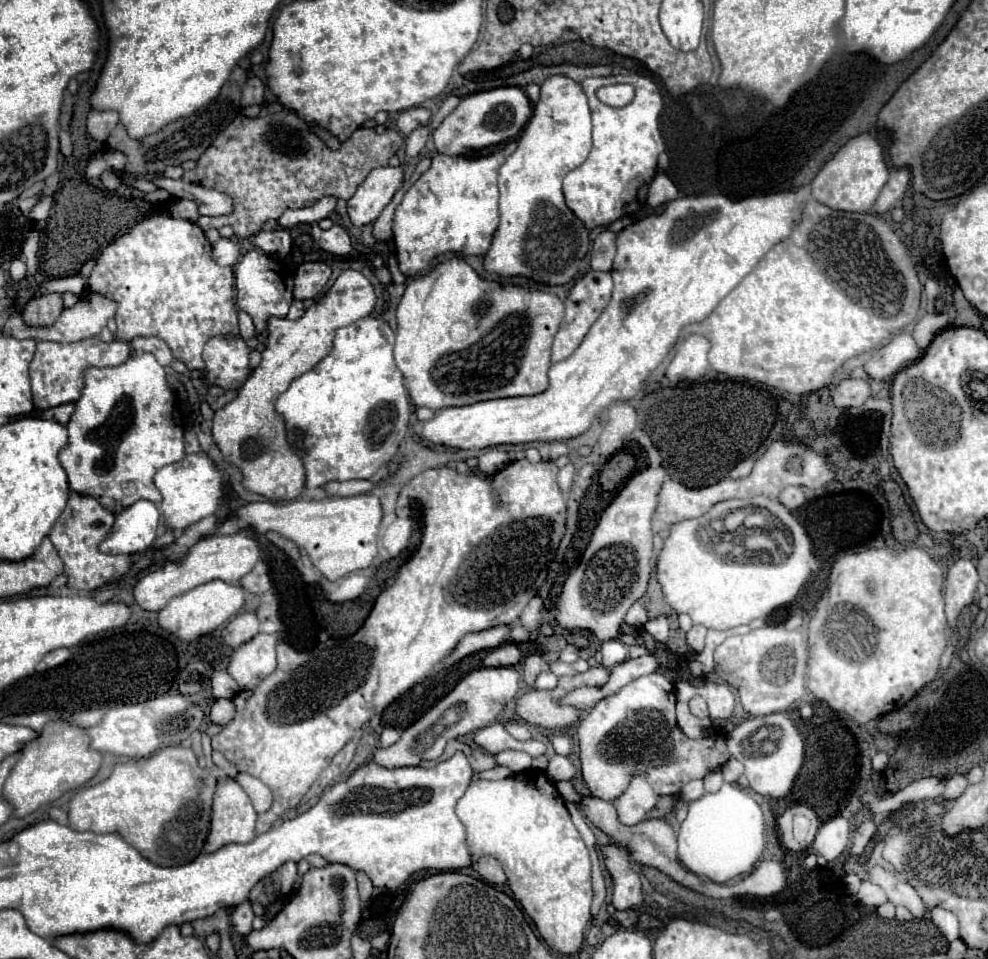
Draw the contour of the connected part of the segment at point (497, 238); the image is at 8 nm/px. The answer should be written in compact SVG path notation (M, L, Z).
M550 77L544 81L542 85L542 91L540 91L540 101L536 103L534 107L534 115L530 117L526 129L522 131L522 135L519 135L516 139L510 141L516 141L516 149L510 153L510 155L504 155L504 165L500 169L500 175L498 175L498 187L500 187L500 225L498 229L494 231L494 237L492 237L492 245L488 249L488 253L484 255L484 269L486 273L496 273L500 277L528 277L536 283L544 283L544 285L566 285L570 283L576 273L578 273L578 265L582 261L582 257L590 251L592 247L592 241L590 241L590 231L586 229L586 225L576 217L572 215L572 211L568 209L568 205L564 203L564 195L562 195L562 179L568 171L572 171L574 167L582 165L586 155L590 153L590 147L592 147L592 137L590 137L590 109L588 109L588 101L586 101L586 95L582 91L582 87L568 79L568 77Z

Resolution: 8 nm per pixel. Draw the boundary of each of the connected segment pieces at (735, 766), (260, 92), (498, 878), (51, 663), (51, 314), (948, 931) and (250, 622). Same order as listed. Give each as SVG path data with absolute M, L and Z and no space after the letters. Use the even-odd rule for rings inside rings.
M730 759L728 763L722 765L722 775L724 775L724 781L728 781L728 783L736 783L738 777L742 775L742 771L744 771L744 767L736 759Z
M258 77L248 79L242 91L242 107L260 105L262 101L264 101L264 83Z
M480 857L480 861L476 863L476 871L480 873L480 877L484 877L486 881L494 883L494 885L504 885L506 883L506 875L502 865L494 859L494 857Z
M60 647L60 649L54 649L50 653L44 655L44 659L38 663L38 671L46 671L46 669L52 669L52 667L58 667L62 663L66 663L66 659L70 657L70 651L66 647Z
M50 293L38 299L30 299L24 307L24 323L30 327L50 327L62 313L62 295Z
M934 907L932 909L932 921L948 941L958 939L958 919L956 919L954 913L950 913L942 907Z
M240 613L222 629L220 637L228 647L236 649L242 643L246 643L248 639L252 639L258 633L258 627L260 627L260 623L254 613Z

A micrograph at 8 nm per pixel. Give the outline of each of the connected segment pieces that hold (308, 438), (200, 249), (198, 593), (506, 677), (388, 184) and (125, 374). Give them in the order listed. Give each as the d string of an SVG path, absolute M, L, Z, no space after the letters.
M374 315L362 317L360 321L338 329L332 351L314 369L294 379L280 395L280 401L276 401L276 411L284 417L286 423L286 439L304 463L306 487L322 487L328 481L372 479L376 471L396 455L400 441L408 433L410 401L404 375L398 371L392 357L394 339L396 333L392 331L390 323Z
M166 209L144 217L128 233L108 245L96 259L96 265L88 277L88 287L118 303L118 313L114 319L118 325L116 337L120 341L132 341L134 337L160 337L168 343L172 355L188 369L204 369L202 349L210 337L238 333L232 267L222 267L212 259L212 245L204 237L198 223L174 219Z
M210 581L184 595L170 599L170 603L158 613L158 625L182 641L194 641L202 635L212 633L222 623L226 623L232 615L236 615L240 611L242 605L244 605L242 587L228 585L224 581Z
M482 667L466 675L442 701L438 701L424 717L420 717L412 727L402 731L398 743L388 749L376 751L376 763L388 769L412 767L422 759L438 759L444 751L444 745L450 739L472 733L480 727L486 727L496 721L496 715L504 709L508 701L518 695L520 689L520 671L516 667Z
M378 167L368 173L356 193L348 199L348 217L352 225L368 225L376 221L402 185L400 167Z
M134 353L118 367L88 367L82 395L66 423L68 445L58 453L60 465L68 475L68 487L74 493L90 495L110 513L118 515L140 499L160 503L162 495L154 485L154 475L164 465L184 457L182 413L174 392L166 385L164 367L150 353Z

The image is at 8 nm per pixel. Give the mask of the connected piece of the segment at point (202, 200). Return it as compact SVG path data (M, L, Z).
M180 183L178 185L178 197L180 199L192 199L198 203L200 215L230 215L232 211L232 199L216 189L192 185L192 183Z

